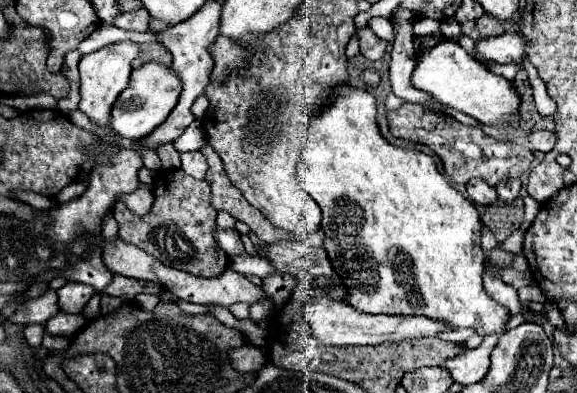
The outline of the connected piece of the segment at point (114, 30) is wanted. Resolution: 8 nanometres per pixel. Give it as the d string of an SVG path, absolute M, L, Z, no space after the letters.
M101 25L99 29L95 29L87 39L83 39L77 47L77 51L81 55L85 53L91 53L99 47L105 47L109 43L115 43L115 41L121 41L121 39L131 39L131 41L137 41L137 43L145 43L145 41L155 41L155 35L153 33L137 33L137 31L123 31L115 25Z

